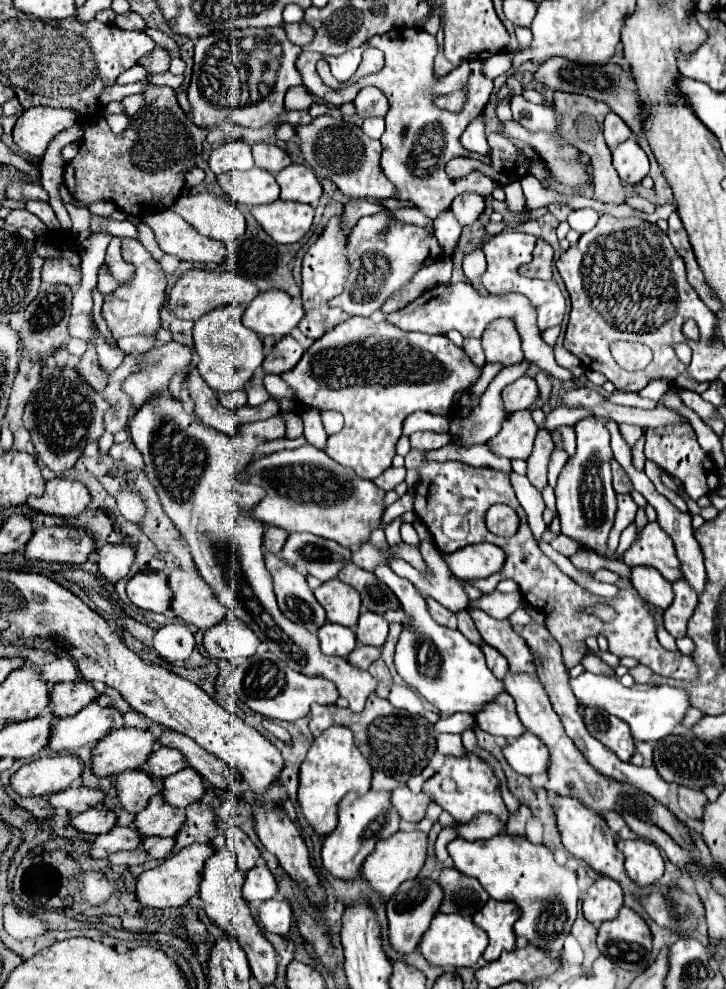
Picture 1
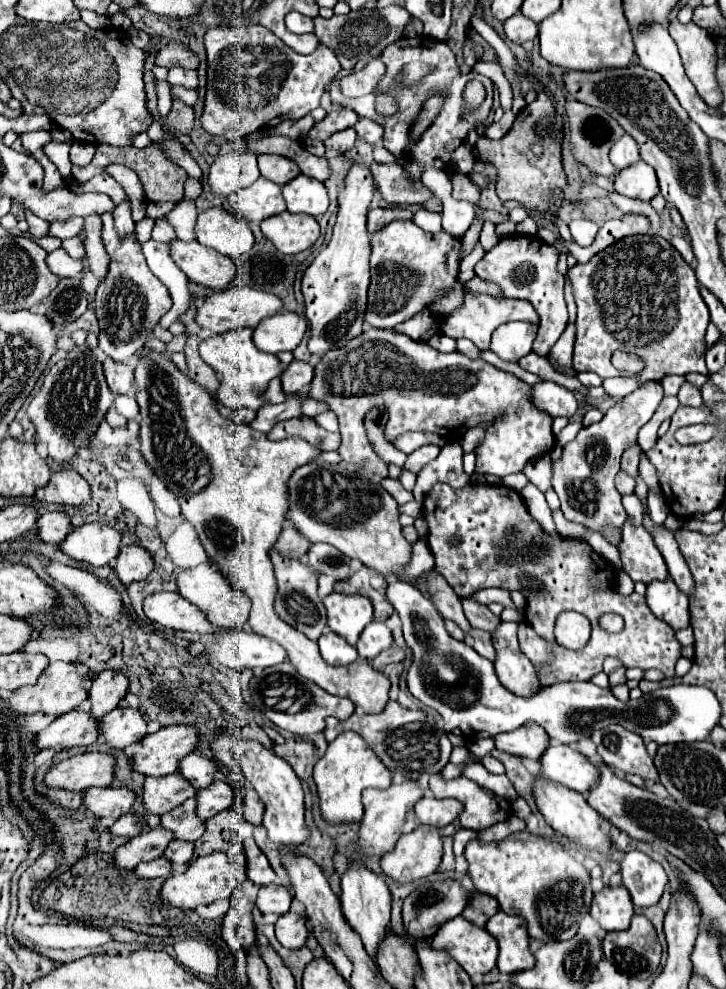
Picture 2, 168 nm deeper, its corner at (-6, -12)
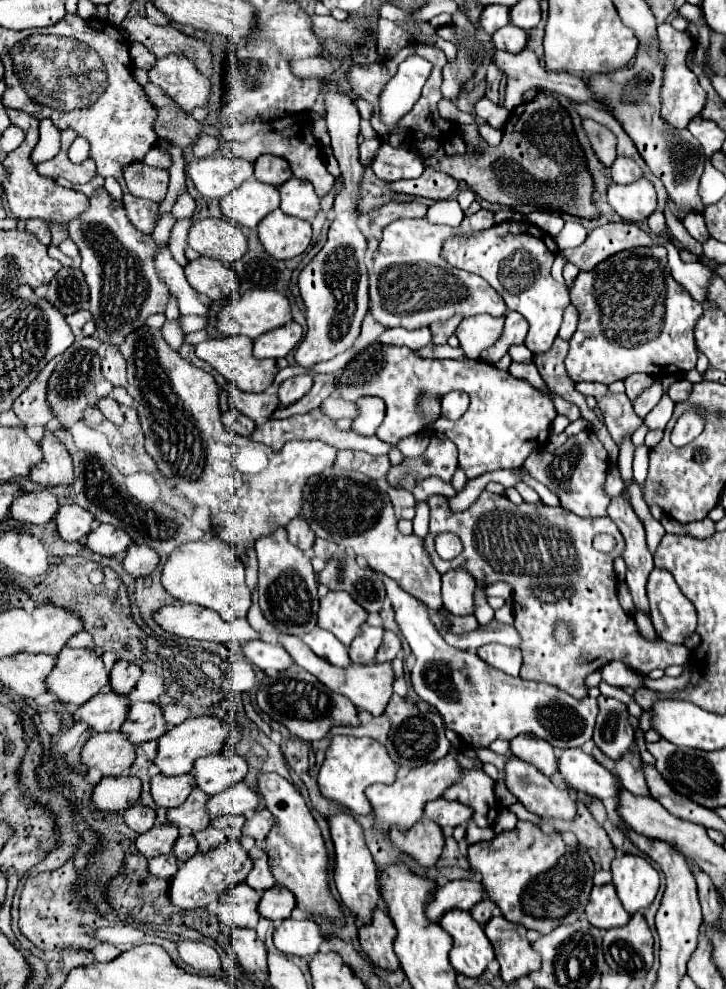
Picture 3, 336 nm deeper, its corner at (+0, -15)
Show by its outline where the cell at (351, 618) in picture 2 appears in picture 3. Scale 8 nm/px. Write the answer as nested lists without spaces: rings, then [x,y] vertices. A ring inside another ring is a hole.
[[[329,591],[321,599],[319,627],[331,631],[345,647],[361,633],[361,625],[367,621],[367,611],[351,599],[347,591]]]

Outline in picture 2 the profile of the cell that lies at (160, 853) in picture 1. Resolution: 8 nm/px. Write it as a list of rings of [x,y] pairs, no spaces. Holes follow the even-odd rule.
[[[173,840],[167,850],[165,850],[165,858],[171,860],[173,864],[187,864],[193,856],[193,844],[191,842],[179,842]]]

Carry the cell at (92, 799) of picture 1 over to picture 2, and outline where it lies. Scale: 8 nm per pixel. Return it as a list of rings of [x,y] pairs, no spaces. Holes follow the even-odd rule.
[[[91,788],[83,794],[83,804],[97,818],[121,818],[131,810],[135,794],[129,788]]]

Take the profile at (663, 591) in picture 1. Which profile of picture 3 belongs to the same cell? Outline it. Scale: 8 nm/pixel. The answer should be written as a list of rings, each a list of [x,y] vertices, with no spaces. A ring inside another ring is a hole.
[[[655,567],[651,571],[649,581],[647,581],[647,597],[651,603],[651,621],[653,621],[657,635],[667,643],[683,645],[697,629],[697,611],[695,611],[693,603],[681,593],[673,575],[667,569]]]

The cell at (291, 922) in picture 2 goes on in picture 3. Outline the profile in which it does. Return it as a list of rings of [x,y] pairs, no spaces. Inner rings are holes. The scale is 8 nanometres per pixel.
[[[285,919],[273,933],[275,947],[285,955],[313,957],[319,951],[319,945],[325,941],[319,925],[313,919]]]

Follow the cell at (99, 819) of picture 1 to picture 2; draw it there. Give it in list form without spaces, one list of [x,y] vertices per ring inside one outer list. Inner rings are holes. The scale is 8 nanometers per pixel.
[[[125,814],[125,816],[121,816],[121,818],[109,828],[109,832],[111,832],[113,836],[135,838],[135,836],[141,834],[141,828],[143,828],[143,826],[145,826],[143,818],[135,816],[135,814]]]

